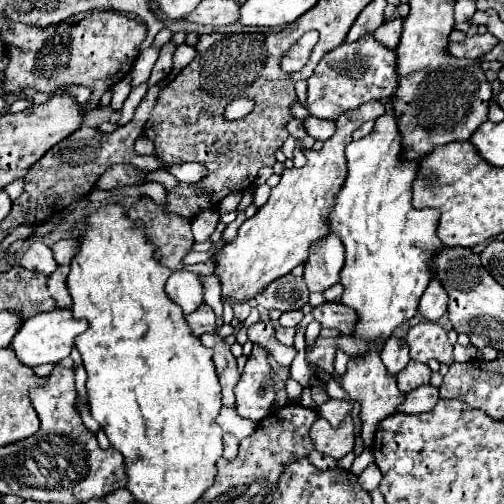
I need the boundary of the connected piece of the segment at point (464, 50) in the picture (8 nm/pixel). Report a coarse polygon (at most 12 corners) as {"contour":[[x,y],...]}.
{"contour":[[490,33],[450,43],[454,57],[480,59],[496,47]]}

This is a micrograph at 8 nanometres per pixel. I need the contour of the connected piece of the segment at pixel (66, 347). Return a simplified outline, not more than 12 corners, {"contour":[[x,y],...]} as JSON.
{"contour":[[70,309],[22,321],[10,347],[26,367],[58,363],[88,323]]}

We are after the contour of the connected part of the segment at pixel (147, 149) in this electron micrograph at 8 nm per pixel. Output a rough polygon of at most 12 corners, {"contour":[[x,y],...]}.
{"contour":[[140,135],[134,143],[138,155],[152,155],[154,147],[148,137]]}

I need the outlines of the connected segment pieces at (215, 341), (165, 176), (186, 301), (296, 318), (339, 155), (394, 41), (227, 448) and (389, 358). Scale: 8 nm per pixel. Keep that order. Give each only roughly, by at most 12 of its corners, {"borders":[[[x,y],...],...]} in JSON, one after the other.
{"borders":[[[202,335],[214,351],[212,361],[222,385],[222,405],[236,407],[240,379],[236,357],[220,335]],[[163,169],[150,172],[147,182],[160,183],[172,189],[178,183]],[[174,271],[166,295],[184,315],[202,305],[202,283],[194,273]],[[302,311],[282,313],[278,323],[296,327],[302,321]],[[382,101],[346,111],[306,165],[220,251],[222,297],[246,301],[306,263],[344,183],[352,131]],[[402,17],[382,23],[372,37],[396,49],[402,33]],[[224,435],[224,457],[234,459],[238,437]],[[390,337],[384,343],[384,365],[392,375],[410,361],[404,339]]]}

